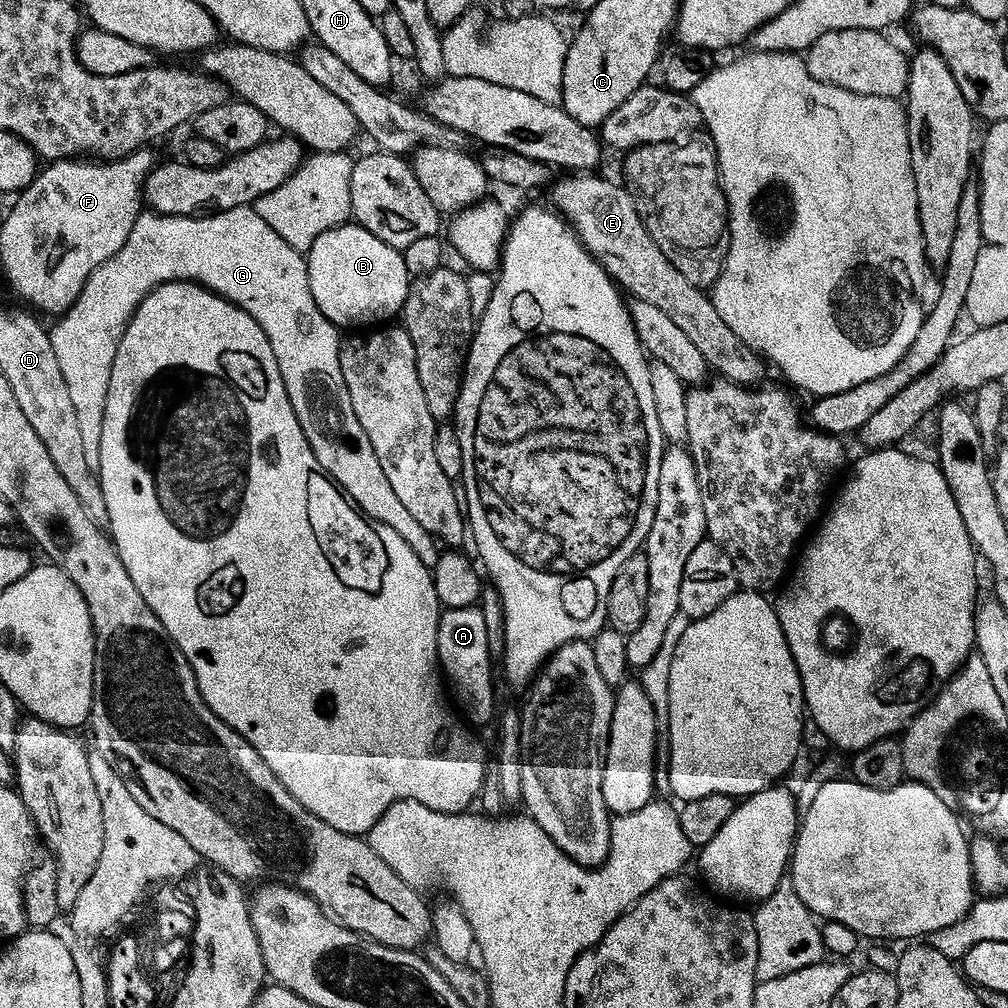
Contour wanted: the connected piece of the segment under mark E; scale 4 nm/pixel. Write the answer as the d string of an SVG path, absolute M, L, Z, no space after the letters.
M564 174L561 175L564 177L552 188L551 207L567 220L580 243L584 245L584 249L608 271L609 276L629 297L650 302L650 306L658 306L658 310L663 310L682 329L686 338L694 342L694 347L700 351L709 369L717 377L745 386L763 385L765 361L751 346L743 344L738 334L734 334L734 330L726 326L726 322L722 322L722 314L718 314L711 295L706 294L705 289L692 284L690 278L686 278L686 274L679 272L670 262L670 258L666 258L666 254L658 250L654 238L650 238L634 206L634 198L628 193L623 183L616 181L615 184L612 180L603 180L602 177L596 175L600 174Z

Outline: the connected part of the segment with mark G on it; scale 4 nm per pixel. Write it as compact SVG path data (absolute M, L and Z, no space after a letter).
M247 205L228 211L215 211L202 217L161 216L151 210L141 211L122 250L118 250L118 254L114 254L93 270L78 298L57 319L60 321L54 326L51 325L48 337L54 346L58 366L62 369L62 378L66 378L66 386L70 386L70 399L74 401L74 411L82 433L82 454L86 454L86 463L95 469L100 467L104 403L106 390L110 386L110 366L114 362L118 342L144 295L171 280L189 280L201 284L204 288L226 297L240 309L246 310L258 322L270 341L271 350L274 351L282 382L286 386L286 394L290 398L290 406L321 468L349 497L365 496L364 501L358 504L358 508L368 519L377 520L398 530L398 534L402 534L402 538L410 542L427 541L428 532L422 530L422 526L418 526L418 522L410 515L410 510L402 506L398 494L390 490L390 481L382 471L378 454L374 454L374 446L370 446L366 430L362 430L358 418L354 418L354 410L350 406L350 392L342 377L340 362L342 342L340 337L338 338L339 331L337 325L329 322L321 314L317 303L314 302L309 286L307 259L303 253L294 250L288 242L275 234L274 230L259 218L256 210Z

